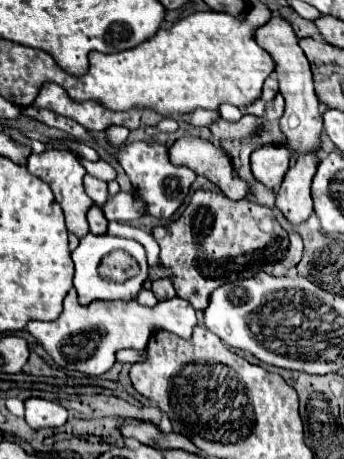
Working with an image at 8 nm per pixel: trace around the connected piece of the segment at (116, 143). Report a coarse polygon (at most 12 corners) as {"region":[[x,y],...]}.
{"region":[[109,127],[109,143],[121,147],[129,135],[127,127]]}

